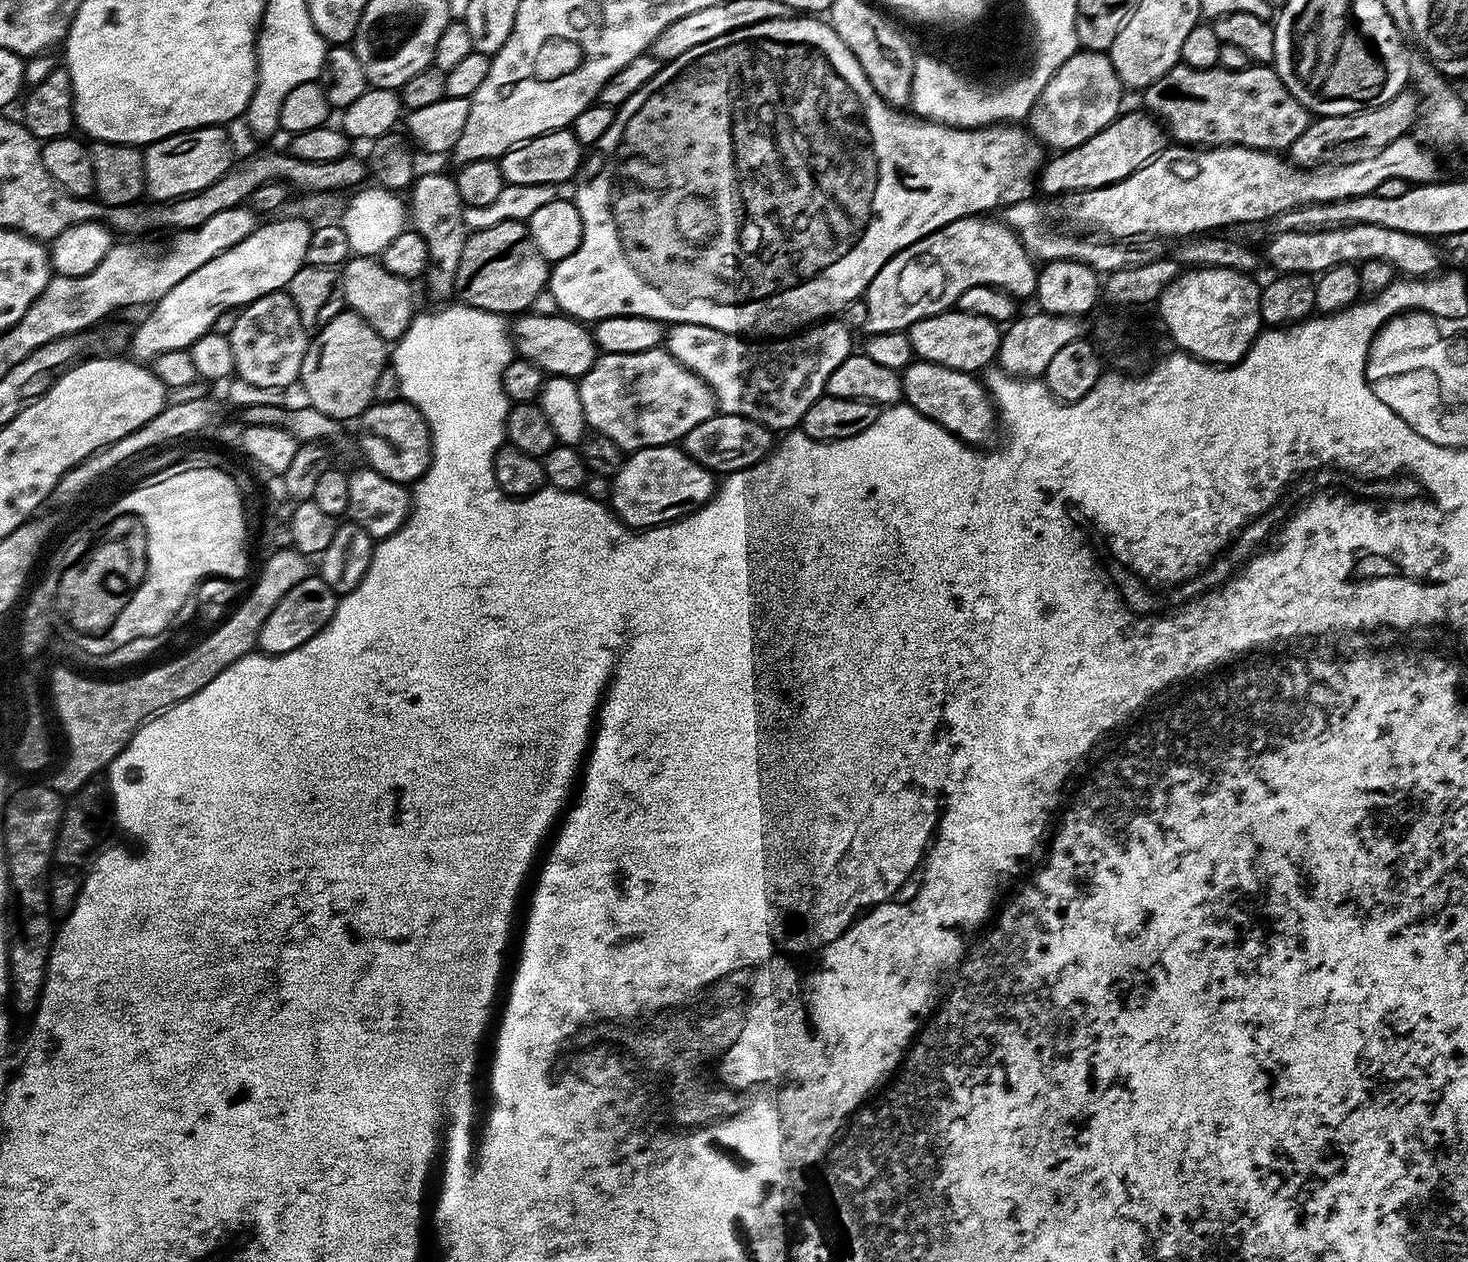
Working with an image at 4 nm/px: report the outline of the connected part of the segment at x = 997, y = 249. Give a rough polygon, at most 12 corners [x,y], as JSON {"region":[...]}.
{"region":[[958,218],[874,274],[868,334],[949,311],[970,286],[1035,297],[1007,224]]}

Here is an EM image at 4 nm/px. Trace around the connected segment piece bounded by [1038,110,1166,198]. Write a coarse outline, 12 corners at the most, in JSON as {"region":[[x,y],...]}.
{"region":[[1144,110],[1121,111],[1038,173],[1053,198],[1130,178],[1166,147]]}

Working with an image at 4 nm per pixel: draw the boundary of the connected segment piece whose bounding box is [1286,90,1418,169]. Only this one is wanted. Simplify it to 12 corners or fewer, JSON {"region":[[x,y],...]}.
{"region":[[1418,96],[1316,116],[1294,138],[1291,163],[1359,158],[1409,135]]}

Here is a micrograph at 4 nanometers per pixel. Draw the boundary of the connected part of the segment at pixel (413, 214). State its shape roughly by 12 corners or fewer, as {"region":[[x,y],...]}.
{"region":[[417,175],[410,224],[426,242],[422,280],[453,295],[470,229],[451,175]]}

